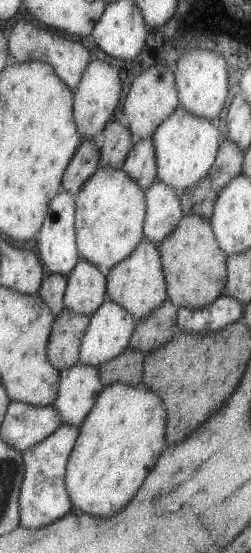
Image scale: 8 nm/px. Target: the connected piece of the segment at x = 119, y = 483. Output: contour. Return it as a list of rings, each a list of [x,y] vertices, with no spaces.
[[[122,382],[104,385],[79,427],[80,435],[67,463],[65,484],[73,507],[96,517],[110,517],[130,501],[166,447],[166,423],[166,406],[162,398],[144,383],[136,386]]]

